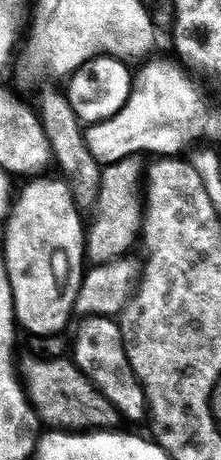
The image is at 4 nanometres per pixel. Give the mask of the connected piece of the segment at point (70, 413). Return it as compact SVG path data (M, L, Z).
M38 357L21 358L20 376L26 386L26 396L38 413L39 422L54 431L73 431L77 434L87 431L114 431L119 428L120 414L116 407L104 397L100 390L86 378L73 360L54 357L51 361L41 361Z

